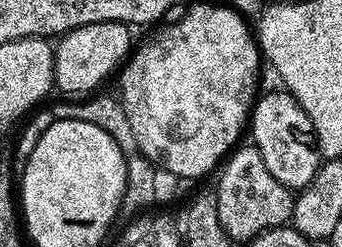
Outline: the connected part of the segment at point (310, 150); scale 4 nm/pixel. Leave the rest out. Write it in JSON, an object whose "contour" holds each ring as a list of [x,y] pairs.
{"contour":[[[286,91],[267,93],[254,102],[249,114],[250,140],[266,159],[266,166],[287,189],[304,189],[317,175],[321,164],[321,150],[313,140],[311,120],[299,102]]]}

